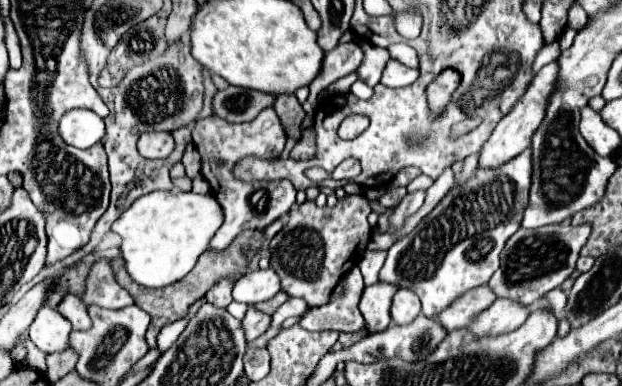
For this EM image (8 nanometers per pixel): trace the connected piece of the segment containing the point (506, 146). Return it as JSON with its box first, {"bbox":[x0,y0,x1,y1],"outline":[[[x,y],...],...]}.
{"bbox":[478,62,558,168],"outline":[[[552,62],[534,76],[530,88],[520,98],[520,102],[508,112],[508,116],[504,116],[498,122],[492,136],[484,142],[484,146],[480,148],[480,156],[478,156],[478,168],[500,168],[502,164],[516,158],[520,152],[524,152],[530,146],[532,134],[538,130],[538,126],[542,124],[542,120],[546,116],[546,106],[556,88],[556,82],[558,82],[558,62]]]}

